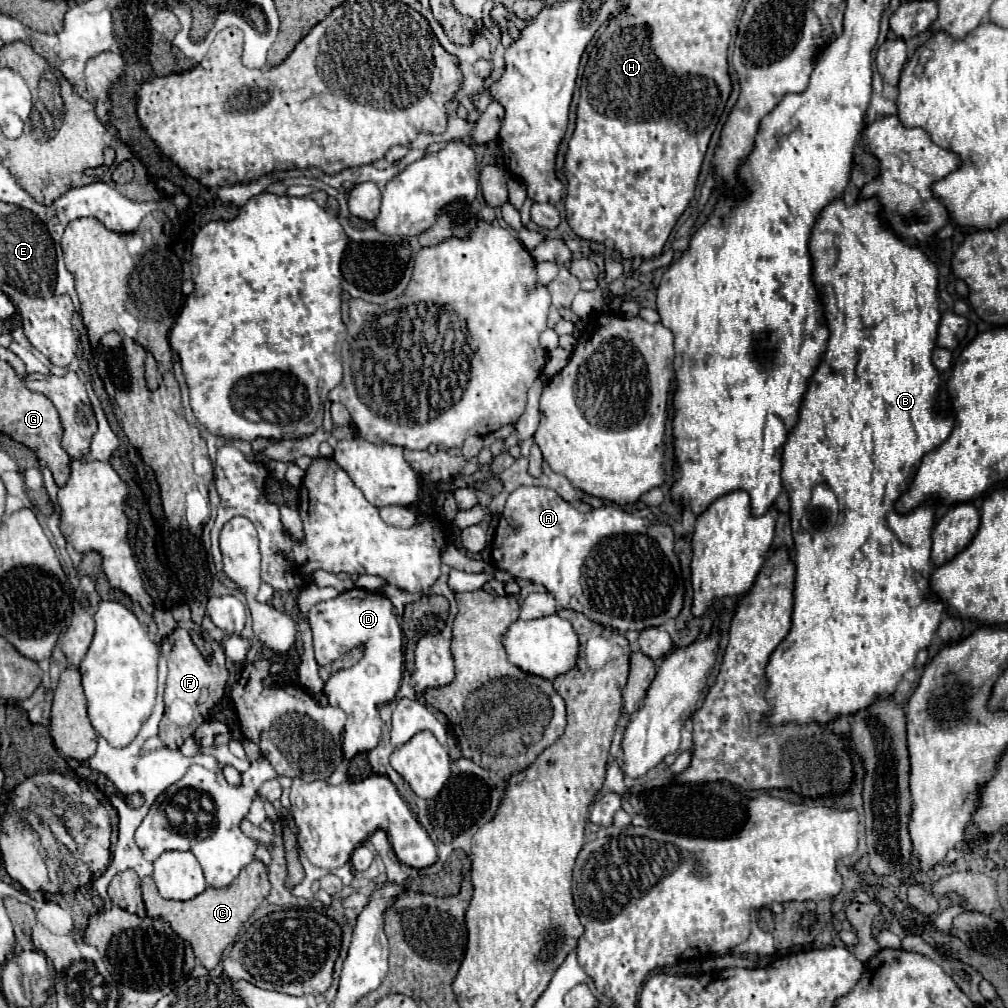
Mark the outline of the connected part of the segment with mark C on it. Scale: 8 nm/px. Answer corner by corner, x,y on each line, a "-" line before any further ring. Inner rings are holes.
252,861
250,865
246,865
246,869
242,869
242,873
228,887
222,889
208,887
204,893
200,893
190,901
162,899
158,895
152,877
142,879
142,897
146,905
146,915
166,919
174,929
174,933
178,933
182,939
190,943
198,963
204,965
206,969
214,969
220,963
224,949
228,945
234,945
238,931
248,921
248,917
258,909
258,905
268,897
268,893
270,893
270,881
266,867
260,861

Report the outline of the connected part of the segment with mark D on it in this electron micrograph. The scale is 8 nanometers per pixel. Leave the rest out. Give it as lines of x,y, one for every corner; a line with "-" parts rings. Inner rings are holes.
354,587
334,599
320,601
312,607
312,633
314,656
319,666
326,666
340,659
346,651
364,645
364,657
350,669
336,671
324,683
324,695
332,707
340,707
348,715
344,729
344,757
352,759
360,751
370,751
378,745
382,719
378,707
396,697
402,679
404,651
402,629
394,615
394,605
382,593
370,593

